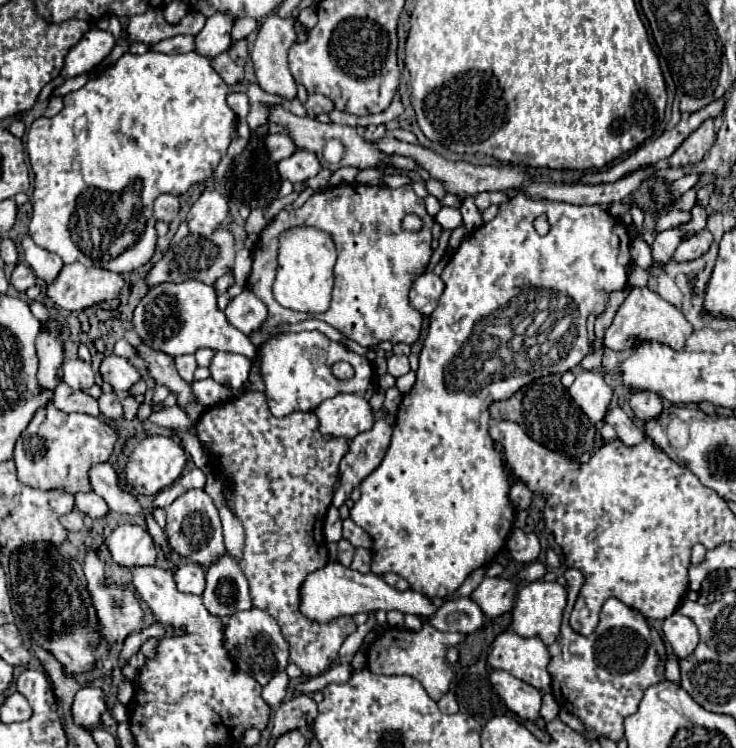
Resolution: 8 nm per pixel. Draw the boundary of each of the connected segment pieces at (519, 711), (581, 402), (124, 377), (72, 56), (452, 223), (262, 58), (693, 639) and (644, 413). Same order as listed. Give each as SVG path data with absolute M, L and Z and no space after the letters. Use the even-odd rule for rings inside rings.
M492 671L490 683L494 685L496 693L504 699L508 709L516 713L520 719L534 721L538 717L542 693L536 687L516 679L506 671Z
M600 369L580 371L576 375L576 381L570 385L568 393L592 423L604 419L608 403L612 399L612 387L604 383Z
M118 355L104 357L104 361L100 363L100 375L102 381L108 383L114 391L128 391L140 379L134 365Z
M92 25L88 33L82 37L82 41L78 41L78 45L68 51L60 75L64 79L70 79L92 71L92 67L96 67L112 51L112 47L114 47L112 33Z
M442 207L440 213L436 215L436 223L442 229L456 229L458 225L462 225L462 215L458 209L454 207Z
M268 15L258 29L258 39L256 39L254 49L250 53L250 57L254 61L254 71L256 71L256 79L258 79L260 89L266 93L278 95L284 101L292 101L296 97L296 83L294 83L294 77L288 69L288 49L296 41L294 21L296 19L280 19L278 15Z
M674 613L672 617L664 619L662 631L664 631L664 639L670 643L678 659L688 657L698 645L698 629L694 621L682 613Z
M650 391L632 393L630 405L632 405L634 415L636 415L640 421L654 421L654 419L658 419L658 415L660 415L662 409L664 409L664 407L662 407L662 399L660 399L656 393L650 393Z

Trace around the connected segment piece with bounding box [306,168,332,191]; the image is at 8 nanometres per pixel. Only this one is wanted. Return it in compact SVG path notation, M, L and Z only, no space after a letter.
M323 168L316 177L308 179L306 183L308 183L308 187L310 187L310 189L314 189L314 191L322 191L322 189L326 189L326 187L328 187L328 179L330 179L330 175L332 175L332 171L330 171L330 169Z

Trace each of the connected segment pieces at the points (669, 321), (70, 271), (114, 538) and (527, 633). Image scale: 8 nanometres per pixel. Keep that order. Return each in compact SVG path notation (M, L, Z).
M636 287L618 309L612 325L606 329L604 345L614 351L626 351L630 349L630 345L634 345L634 341L662 341L682 351L690 335L692 335L692 325L678 307L664 301L658 293L654 293L648 287Z
M72 263L72 265L64 265L58 279L52 285L48 285L48 297L62 309L84 311L84 309L94 307L98 303L112 301L114 297L118 297L122 287L124 287L124 275L122 273L114 273L108 269L100 269L100 267L88 267L86 269L82 263Z
M120 525L104 541L116 565L132 569L156 563L156 547L146 529L140 525Z
M534 581L518 591L516 607L512 609L512 627L520 637L538 637L544 645L552 645L560 633L562 613L566 607L566 589L558 583Z

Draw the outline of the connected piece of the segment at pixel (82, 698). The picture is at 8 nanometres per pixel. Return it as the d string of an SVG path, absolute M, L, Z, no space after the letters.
M84 687L76 693L72 703L74 723L84 729L94 729L100 723L100 715L106 711L104 691L98 687Z

